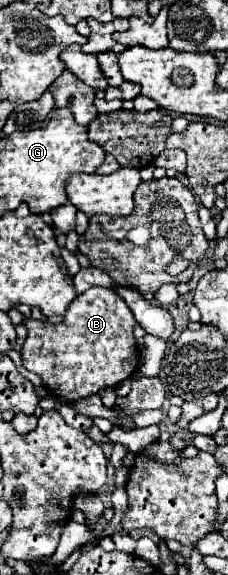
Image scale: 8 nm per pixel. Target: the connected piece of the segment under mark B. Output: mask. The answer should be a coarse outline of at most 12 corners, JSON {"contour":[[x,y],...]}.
{"contour":[[93,286],[23,318],[23,366],[75,402],[137,372],[133,312]]}

